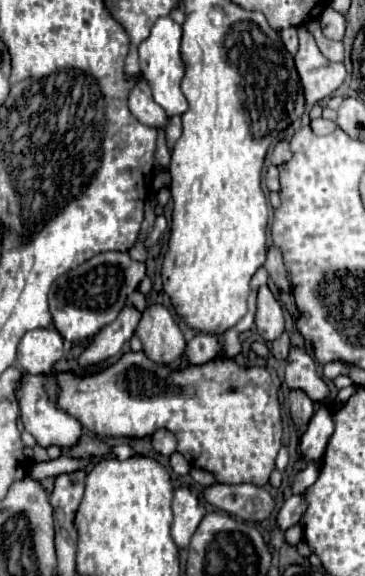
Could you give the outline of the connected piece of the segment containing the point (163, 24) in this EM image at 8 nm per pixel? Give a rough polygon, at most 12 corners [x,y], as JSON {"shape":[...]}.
{"shape":[[154,23],[138,47],[142,75],[168,117],[188,109],[182,27]]}

